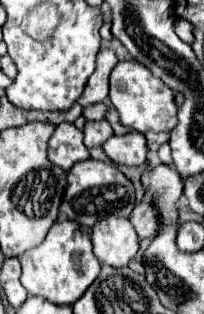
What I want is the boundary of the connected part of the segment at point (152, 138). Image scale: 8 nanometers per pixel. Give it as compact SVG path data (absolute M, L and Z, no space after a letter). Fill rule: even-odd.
M149 131L144 135L146 137L147 146L151 151L158 151L162 144L169 141L169 134L164 132L156 133Z

